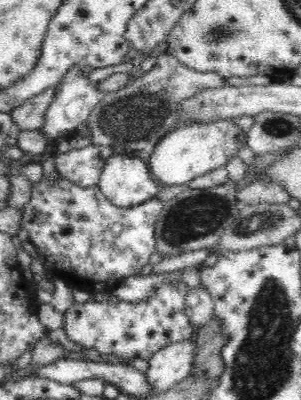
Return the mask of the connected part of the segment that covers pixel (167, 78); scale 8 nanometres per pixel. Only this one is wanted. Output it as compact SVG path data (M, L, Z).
M165 52L159 54L155 59L154 66L143 75L136 79L128 86L120 90L105 93L103 102L99 102L93 112L89 116L86 123L91 131L91 141L93 144L104 147L111 147L115 154L126 152L133 157L134 154L139 154L139 157L149 162L151 154L155 150L155 146L159 144L159 140L163 140L169 131L177 129L179 124L179 104L197 96L201 90L209 90L209 88L223 88L225 86L224 78L213 72L196 72L192 68L181 64L175 56Z

